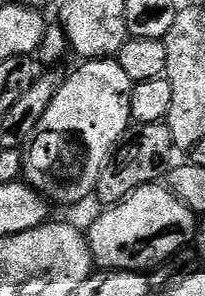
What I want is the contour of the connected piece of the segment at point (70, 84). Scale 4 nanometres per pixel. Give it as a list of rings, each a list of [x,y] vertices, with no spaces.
[[[113,58],[85,60],[58,86],[43,112],[36,133],[23,150],[21,173],[26,186],[61,206],[73,206],[97,189],[101,169],[131,125],[131,92],[135,83]]]

